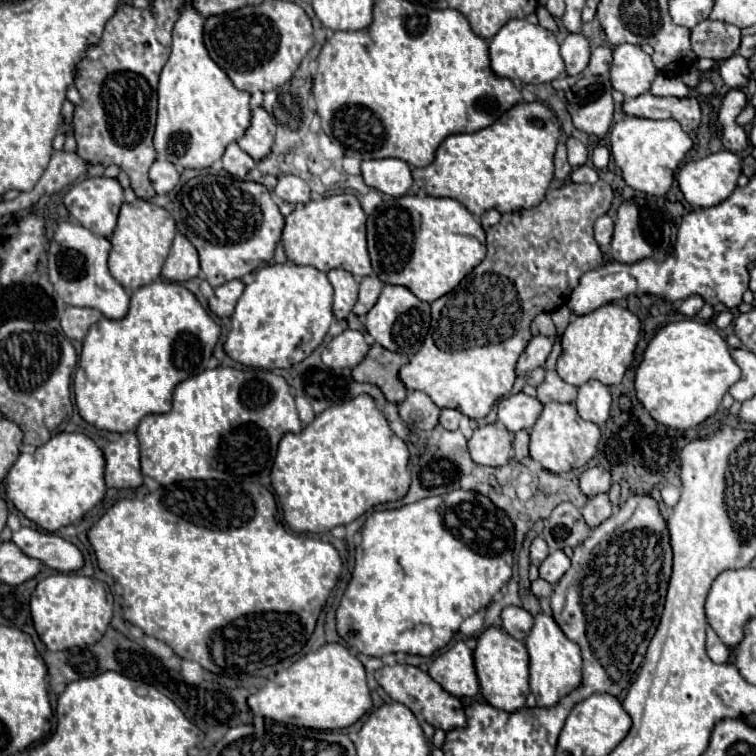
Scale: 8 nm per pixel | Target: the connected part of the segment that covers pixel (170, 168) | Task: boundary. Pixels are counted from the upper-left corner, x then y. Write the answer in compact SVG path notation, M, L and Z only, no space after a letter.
M155 161L151 171L149 171L149 177L153 181L153 187L155 187L157 195L165 195L179 183L181 175L179 175L179 171L175 169L173 163L169 163L169 161Z

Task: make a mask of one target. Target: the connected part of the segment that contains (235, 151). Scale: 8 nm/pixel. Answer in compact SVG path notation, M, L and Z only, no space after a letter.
M231 143L227 149L225 149L225 155L223 155L223 169L227 173L231 173L233 177L237 179L245 179L245 175L255 167L255 161L243 153L239 149L237 143Z

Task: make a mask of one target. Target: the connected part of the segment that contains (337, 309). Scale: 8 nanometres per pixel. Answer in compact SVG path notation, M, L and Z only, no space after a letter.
M331 269L327 273L333 289L335 289L335 301L333 301L333 315L335 319L345 319L349 311L353 309L359 293L359 283L355 277L345 269Z

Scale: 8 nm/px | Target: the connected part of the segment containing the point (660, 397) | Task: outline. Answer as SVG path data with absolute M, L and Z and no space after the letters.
M685 319L665 325L649 341L635 373L635 391L657 423L673 429L689 429L709 419L721 407L723 395L739 377L741 369L733 361L725 339L711 325Z

